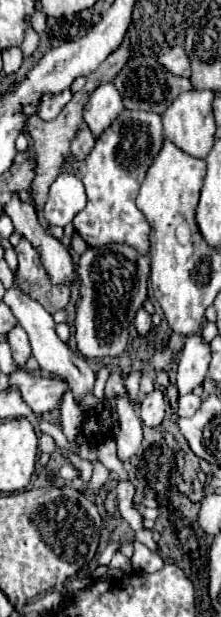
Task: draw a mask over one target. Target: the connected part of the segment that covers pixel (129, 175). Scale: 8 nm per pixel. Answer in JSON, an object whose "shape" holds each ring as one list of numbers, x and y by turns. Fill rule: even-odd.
{"shape":[[123,111,119,119,97,139,93,151,83,163,67,157,69,169,83,181,87,191,87,205,83,213,73,219,75,231,91,247,109,243,133,245,139,253,149,251,149,223,135,207,135,197,143,183,145,171,157,157,163,145,163,125,157,113,149,111]]}

